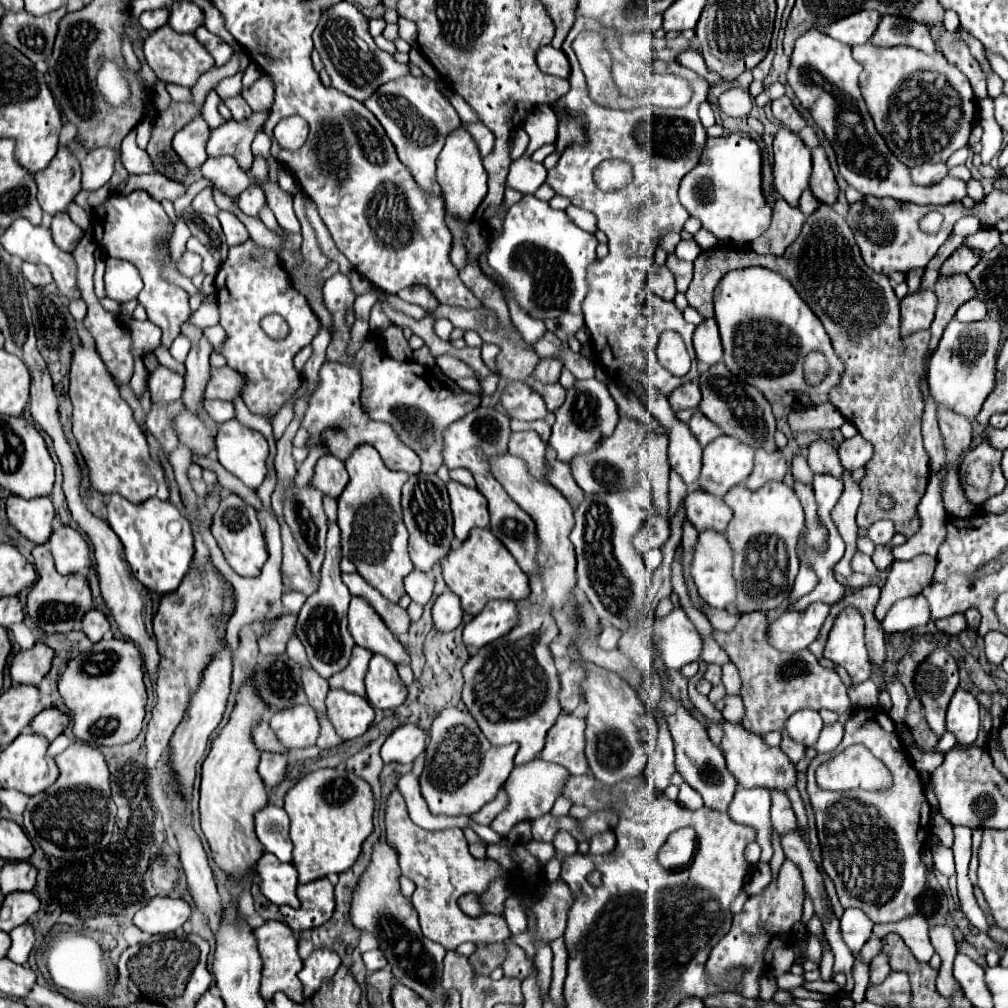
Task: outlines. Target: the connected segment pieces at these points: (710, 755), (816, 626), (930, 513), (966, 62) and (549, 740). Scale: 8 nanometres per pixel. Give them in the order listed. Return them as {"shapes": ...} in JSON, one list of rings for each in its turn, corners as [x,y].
{"shapes":[[[[668,692],[662,694],[662,710],[666,714],[666,720],[668,720],[672,738],[674,738],[676,770],[702,796],[704,806],[708,806],[712,810],[718,810],[718,812],[726,812],[728,804],[732,802],[732,796],[736,792],[736,780],[728,772],[726,760],[724,760],[722,752],[720,752],[720,748],[714,746],[708,740],[706,728],[678,700],[672,700]]],[[[822,602],[810,604],[806,610],[800,612],[784,612],[780,618],[770,622],[770,644],[778,650],[804,650],[810,642],[816,640],[828,612],[830,606]]],[[[946,464],[942,466],[940,472],[936,472],[936,476],[930,476],[930,482],[928,482],[928,488],[926,488],[926,494],[918,506],[918,512],[922,516],[922,528],[916,536],[912,536],[904,546],[898,546],[894,548],[894,558],[898,560],[910,560],[914,558],[916,554],[930,554],[930,556],[936,556],[938,554],[938,548],[940,544],[944,542],[944,536],[946,536],[946,530],[944,530],[944,520],[948,516],[946,508],[944,508],[944,502],[942,502],[942,480],[944,480],[944,468]]],[[[943,29],[938,43],[945,58],[968,76],[976,98],[986,98],[986,76],[982,72],[982,66],[978,64],[978,60],[972,60],[970,49],[958,32],[950,33]]],[[[562,712],[546,736],[542,760],[562,764],[576,776],[588,774],[588,762],[584,756],[584,730],[584,718]]]]}

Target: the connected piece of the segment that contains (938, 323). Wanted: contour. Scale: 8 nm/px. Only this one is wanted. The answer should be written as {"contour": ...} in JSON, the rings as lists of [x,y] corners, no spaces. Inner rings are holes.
{"contour":[[[956,274],[956,276],[950,276],[950,278],[940,278],[934,286],[934,292],[938,296],[938,310],[936,310],[936,318],[930,326],[930,346],[928,346],[928,356],[926,356],[926,362],[930,358],[930,354],[938,348],[938,342],[942,338],[942,332],[944,328],[948,326],[948,322],[954,318],[956,310],[972,300],[976,296],[976,288],[974,284],[970,282],[970,278],[966,274]]]}

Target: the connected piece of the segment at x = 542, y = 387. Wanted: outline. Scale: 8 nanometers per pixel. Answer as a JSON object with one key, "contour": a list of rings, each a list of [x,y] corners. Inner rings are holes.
{"contour":[[[532,376],[526,380],[534,390],[538,390],[546,402],[548,408],[548,415],[545,418],[545,422],[551,427],[555,422],[556,408],[560,404],[564,404],[564,396],[566,396],[566,390],[560,386],[560,384],[552,384],[552,386],[546,386],[546,384],[540,384],[538,380],[534,380]]]}

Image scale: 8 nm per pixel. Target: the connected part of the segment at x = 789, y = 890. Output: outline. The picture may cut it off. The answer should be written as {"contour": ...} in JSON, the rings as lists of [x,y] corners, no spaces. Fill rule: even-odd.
{"contour":[[[784,860],[776,884],[770,884],[762,894],[750,896],[742,908],[740,914],[734,914],[734,922],[730,932],[712,948],[708,958],[708,974],[712,980],[722,982],[726,972],[734,966],[746,968],[746,974],[742,982],[736,988],[736,994],[742,994],[746,998],[756,998],[760,992],[760,978],[764,974],[764,968],[772,964],[774,950],[770,944],[774,940],[784,940],[784,932],[792,932],[794,924],[800,922],[802,916],[802,902],[804,902],[804,884],[800,870],[794,862]]]}

